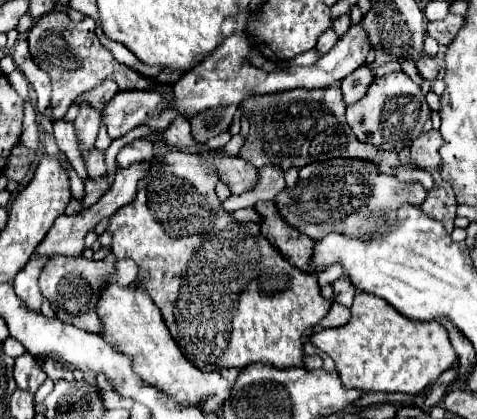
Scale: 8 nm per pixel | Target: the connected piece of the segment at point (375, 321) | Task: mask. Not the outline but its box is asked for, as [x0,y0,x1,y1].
[311,292,457,396]

